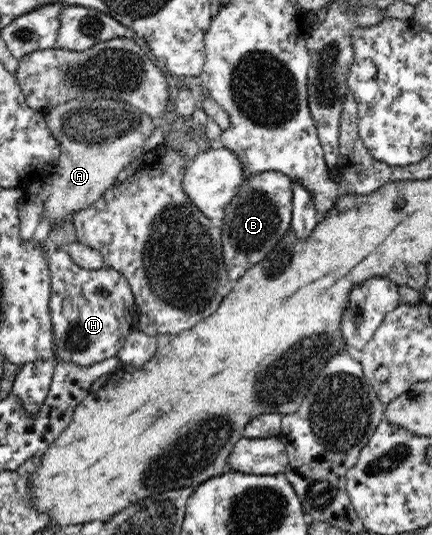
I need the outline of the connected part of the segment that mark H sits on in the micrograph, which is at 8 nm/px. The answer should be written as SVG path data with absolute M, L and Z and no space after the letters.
M58 247L47 257L51 277L49 311L57 360L88 367L117 357L127 336L137 330L141 313L128 280L107 266L95 270L77 266L65 248Z

